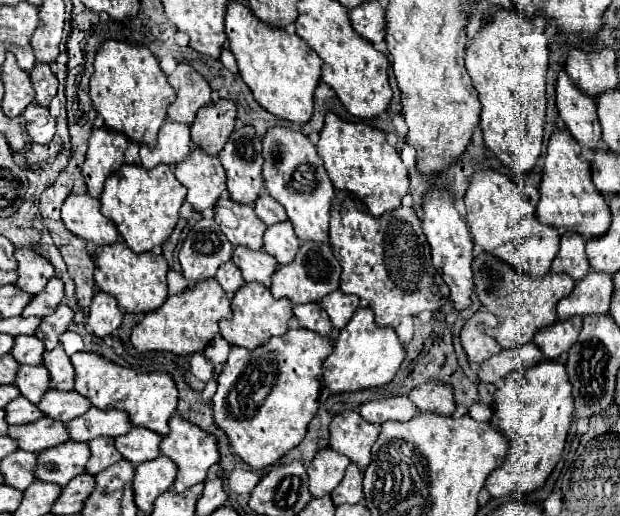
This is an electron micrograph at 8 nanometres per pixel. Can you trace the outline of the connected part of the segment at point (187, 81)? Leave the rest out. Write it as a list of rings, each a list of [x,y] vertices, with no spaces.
[[[180,63],[172,75],[168,75],[168,83],[176,91],[176,101],[168,107],[168,119],[174,123],[192,125],[200,107],[210,105],[212,89],[190,65]]]

